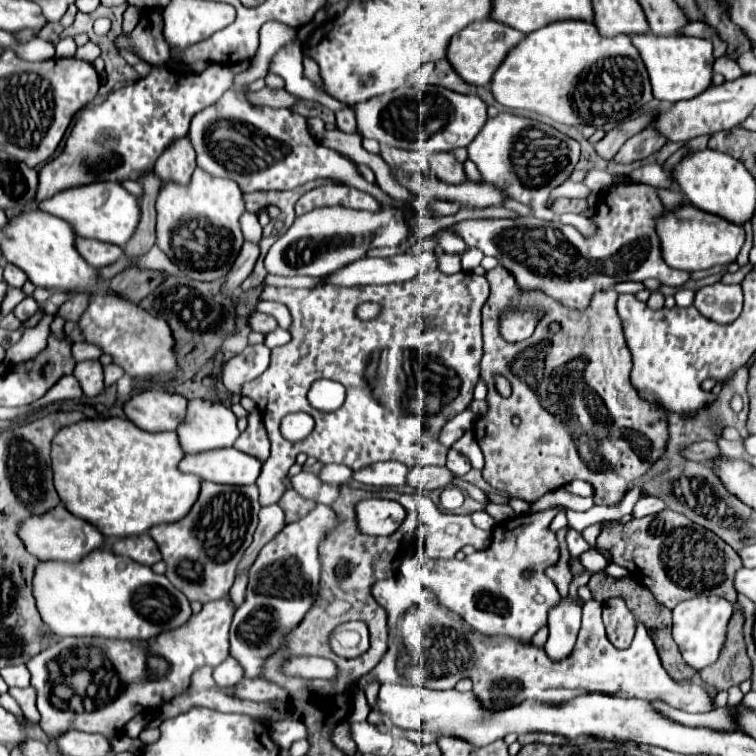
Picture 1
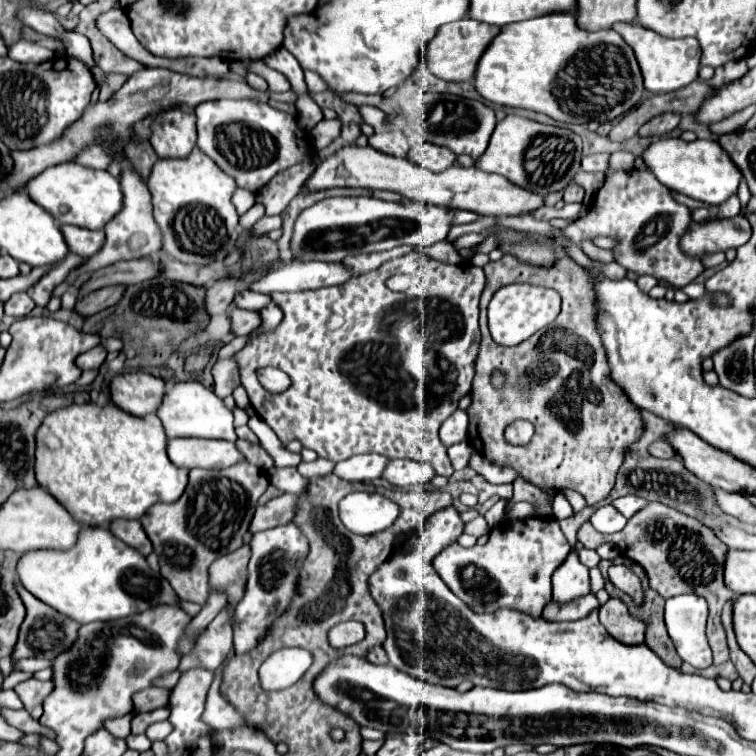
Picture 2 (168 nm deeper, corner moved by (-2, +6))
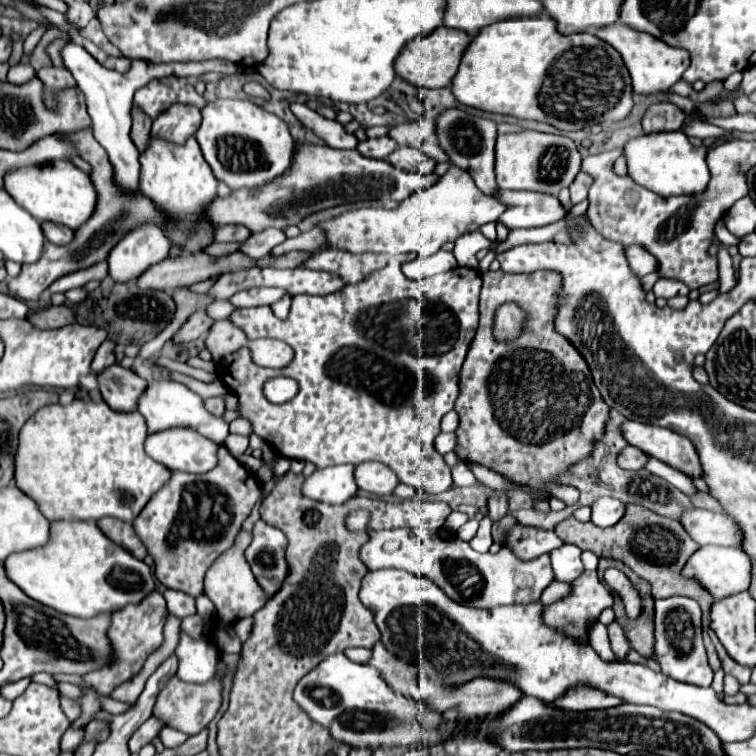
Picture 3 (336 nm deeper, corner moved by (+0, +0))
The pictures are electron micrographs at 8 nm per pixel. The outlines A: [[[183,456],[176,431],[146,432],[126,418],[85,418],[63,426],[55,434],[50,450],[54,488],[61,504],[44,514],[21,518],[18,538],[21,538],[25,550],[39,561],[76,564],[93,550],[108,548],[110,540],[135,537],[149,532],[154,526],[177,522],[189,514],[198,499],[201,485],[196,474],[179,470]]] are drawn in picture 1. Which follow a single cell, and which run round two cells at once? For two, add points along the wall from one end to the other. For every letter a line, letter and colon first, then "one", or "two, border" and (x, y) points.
A: two, border (62, 502), (72, 513), (91, 523), (108, 540)

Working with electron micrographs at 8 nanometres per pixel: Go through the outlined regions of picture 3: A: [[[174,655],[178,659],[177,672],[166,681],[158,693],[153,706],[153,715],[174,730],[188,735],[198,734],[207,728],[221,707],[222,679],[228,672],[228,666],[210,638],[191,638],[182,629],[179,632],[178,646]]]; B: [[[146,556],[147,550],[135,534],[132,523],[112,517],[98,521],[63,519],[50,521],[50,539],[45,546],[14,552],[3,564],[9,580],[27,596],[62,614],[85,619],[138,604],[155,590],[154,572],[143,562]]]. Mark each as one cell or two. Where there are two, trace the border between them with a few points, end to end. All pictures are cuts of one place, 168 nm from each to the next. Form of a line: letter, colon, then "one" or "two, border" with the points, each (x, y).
A: two, border (219, 656), (213, 676), (207, 681), (201, 683), (183, 681), (175, 675)
B: two, border (96, 521), (95, 524), (104, 534), (135, 557), (143, 560)

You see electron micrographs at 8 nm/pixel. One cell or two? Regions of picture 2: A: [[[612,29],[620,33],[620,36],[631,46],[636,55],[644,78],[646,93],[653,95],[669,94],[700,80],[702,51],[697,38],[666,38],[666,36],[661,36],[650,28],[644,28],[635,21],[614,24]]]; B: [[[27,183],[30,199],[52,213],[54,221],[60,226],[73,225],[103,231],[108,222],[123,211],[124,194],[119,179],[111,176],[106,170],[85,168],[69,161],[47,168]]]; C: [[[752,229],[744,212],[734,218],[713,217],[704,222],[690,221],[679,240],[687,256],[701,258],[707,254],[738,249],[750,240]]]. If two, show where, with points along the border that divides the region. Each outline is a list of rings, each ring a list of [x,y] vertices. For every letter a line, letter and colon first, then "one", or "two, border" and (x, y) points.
A: one
B: one
C: one

